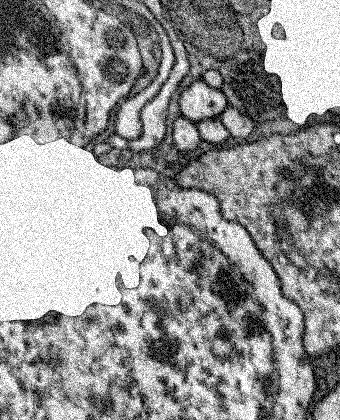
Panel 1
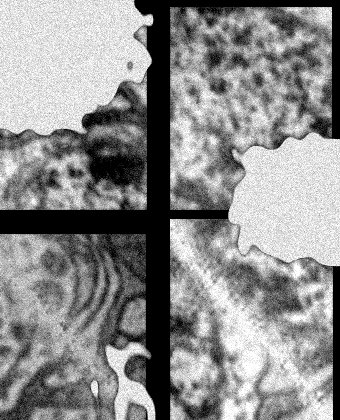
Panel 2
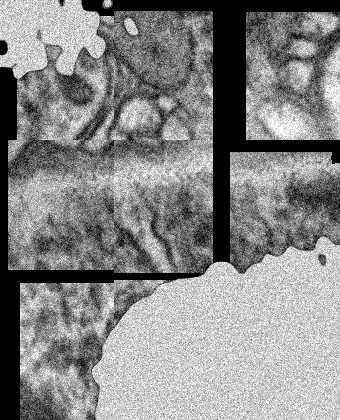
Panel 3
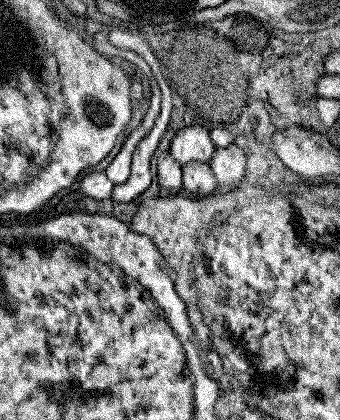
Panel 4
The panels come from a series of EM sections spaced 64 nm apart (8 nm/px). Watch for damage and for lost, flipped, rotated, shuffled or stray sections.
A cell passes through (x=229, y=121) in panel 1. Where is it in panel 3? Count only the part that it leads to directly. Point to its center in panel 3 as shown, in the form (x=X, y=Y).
(x=175, y=134)

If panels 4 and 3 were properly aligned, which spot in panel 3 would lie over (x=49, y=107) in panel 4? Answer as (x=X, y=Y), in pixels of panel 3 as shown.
(x=25, y=86)

